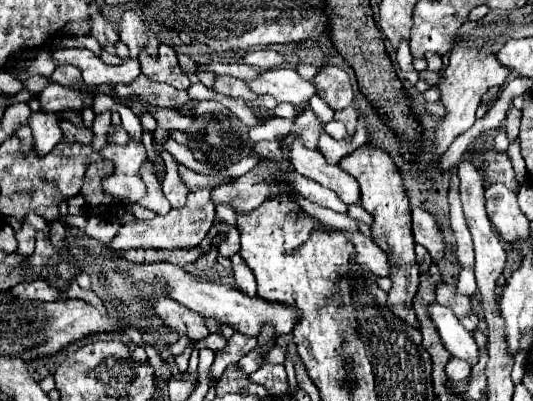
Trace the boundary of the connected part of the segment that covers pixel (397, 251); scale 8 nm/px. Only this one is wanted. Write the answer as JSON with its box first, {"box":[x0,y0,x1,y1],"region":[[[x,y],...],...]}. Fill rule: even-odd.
{"box":[340,143,418,327],"region":[[[366,143],[362,147],[358,147],[356,151],[348,153],[342,161],[340,161],[340,167],[350,173],[352,177],[356,177],[356,181],[360,183],[360,189],[362,189],[362,207],[374,217],[374,223],[372,223],[372,237],[374,241],[386,251],[388,255],[388,261],[390,261],[390,269],[392,269],[392,289],[388,291],[388,307],[400,317],[404,319],[406,323],[418,327],[418,319],[416,319],[416,313],[412,309],[412,299],[416,295],[416,289],[418,289],[418,265],[416,265],[416,253],[414,253],[414,237],[412,237],[412,217],[411,207],[408,203],[408,197],[406,197],[406,191],[404,191],[404,185],[402,185],[402,177],[392,161],[392,157],[372,145],[372,143]]]}

